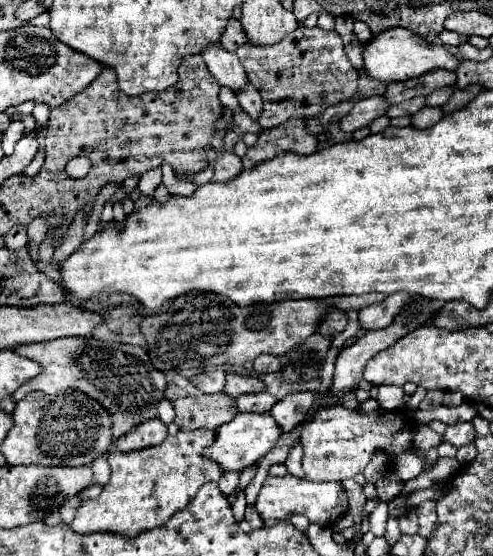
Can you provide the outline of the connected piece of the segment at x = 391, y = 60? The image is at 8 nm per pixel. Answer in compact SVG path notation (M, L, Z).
M401 27L387 29L387 31L381 31L379 35L373 35L371 41L361 45L361 49L363 49L363 61L365 61L367 75L371 75L373 79L385 81L385 83L407 81L411 77L419 77L437 67L455 71L455 65L459 63L459 59L449 55L445 47L429 43L429 41L421 39L417 33L413 33L409 29L401 29Z

